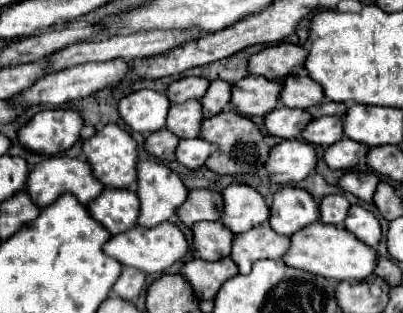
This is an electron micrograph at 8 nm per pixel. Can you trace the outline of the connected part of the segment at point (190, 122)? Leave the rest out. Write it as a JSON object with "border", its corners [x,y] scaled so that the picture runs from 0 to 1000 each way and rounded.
{"border":[[[459,323],[449,335],[424,335],[414,367],[414,412],[449,444],[494,438],[499,387],[504,387],[499,323]]]}

